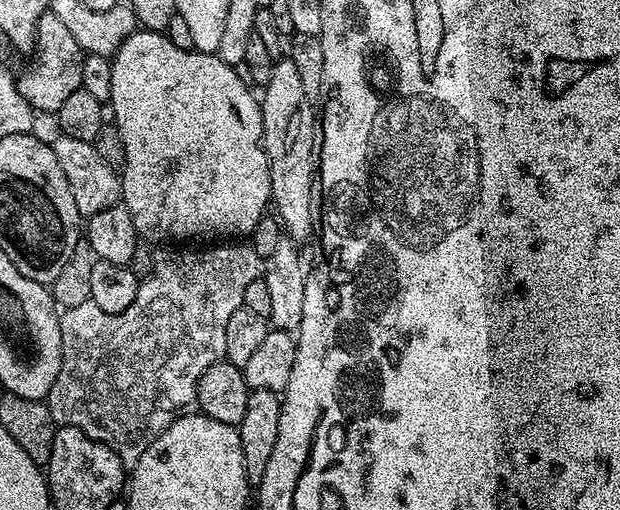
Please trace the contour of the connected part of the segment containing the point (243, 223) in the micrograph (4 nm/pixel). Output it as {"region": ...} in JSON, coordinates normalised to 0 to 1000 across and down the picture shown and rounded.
{"region":[[[221,59],[210,75],[203,75],[203,82],[197,82],[197,90],[187,100],[185,110],[179,112],[181,143],[177,145],[177,220],[184,229],[187,253],[197,263],[197,286],[200,288],[200,318],[197,324],[197,343],[194,347],[194,373],[197,378],[197,398],[203,412],[210,412],[210,424],[216,427],[216,443],[219,445],[221,465],[231,467],[234,473],[245,471],[303,471],[297,475],[310,475],[315,463],[355,463],[348,467],[394,467],[410,451],[410,443],[416,443],[416,435],[429,420],[439,390],[439,367],[435,365],[435,325],[432,324],[432,306],[426,298],[426,249],[423,247],[423,224],[419,222],[419,196],[406,190],[408,175],[390,165],[389,155],[379,145],[376,127],[358,122],[353,110],[339,102],[319,102],[300,98],[287,98],[287,90],[281,90],[271,80],[269,69],[263,61],[244,63],[234,59]]]}

